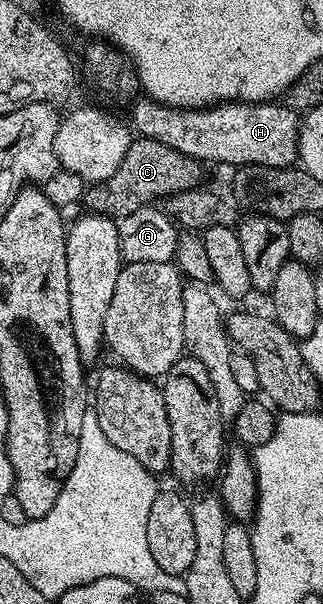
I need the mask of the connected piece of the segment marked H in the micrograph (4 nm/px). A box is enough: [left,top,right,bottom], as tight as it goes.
[132,98,299,168]

